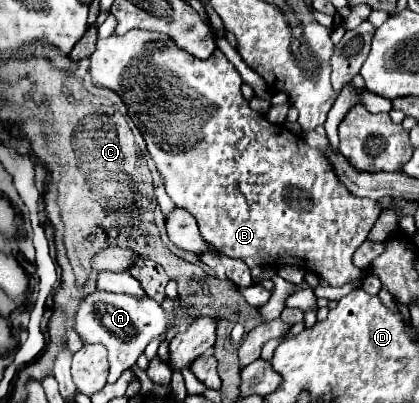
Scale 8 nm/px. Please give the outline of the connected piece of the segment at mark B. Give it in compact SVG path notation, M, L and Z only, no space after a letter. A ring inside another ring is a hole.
M133 29L125 35L113 35L113 37L107 37L107 39L99 39L97 49L91 55L89 71L91 71L91 77L93 77L95 85L117 91L119 97L125 101L125 105L129 109L129 117L133 119L137 129L143 133L145 143L147 143L147 151L151 153L151 157L153 157L153 161L155 161L155 165L157 165L157 169L163 177L167 195L173 199L173 203L177 207L185 207L185 211L189 211L197 219L201 237L211 247L219 249L227 257L245 261L249 267L257 267L257 265L273 265L273 267L297 265L301 269L317 273L321 279L325 279L333 287L341 287L341 285L347 285L347 283L361 283L363 271L353 265L351 255L367 239L373 223L377 221L377 217L381 213L377 209L377 203L373 199L359 199L359 197L351 195L349 191L345 191L345 185L341 185L337 181L331 165L327 163L327 159L321 155L319 149L309 147L301 135L295 135L285 125L269 123L263 113L253 111L249 107L249 101L241 95L241 83L243 83L241 75L237 73L237 69L227 61L227 57L219 49L215 49L209 59L195 59L187 51L181 51L167 35L151 33L151 31L143 31L143 29Z

